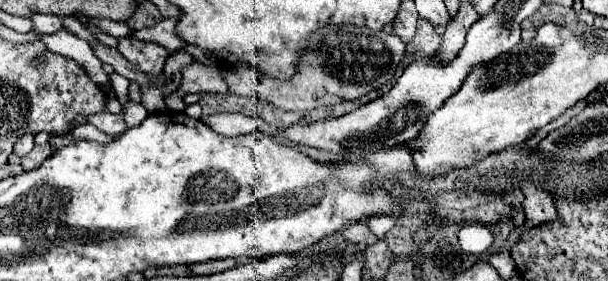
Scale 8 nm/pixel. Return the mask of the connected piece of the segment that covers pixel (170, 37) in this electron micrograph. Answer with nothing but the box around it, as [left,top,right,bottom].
[133,19,187,53]

